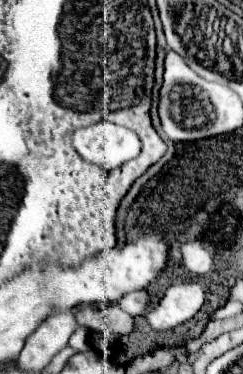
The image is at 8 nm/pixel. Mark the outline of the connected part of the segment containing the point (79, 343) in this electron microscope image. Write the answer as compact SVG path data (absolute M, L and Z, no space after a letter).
M78 326L77 330L70 337L68 345L73 346L73 348L79 350L79 352L89 350L89 344L87 344L87 328Z

